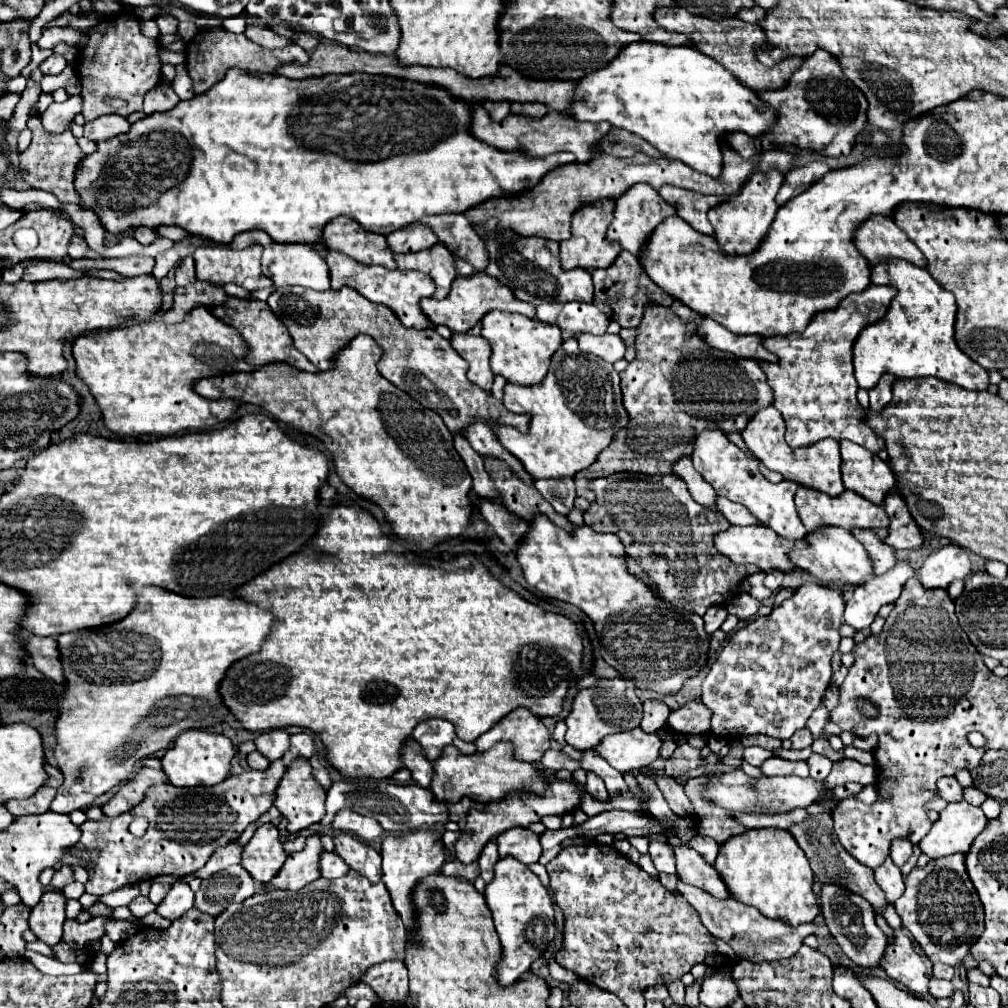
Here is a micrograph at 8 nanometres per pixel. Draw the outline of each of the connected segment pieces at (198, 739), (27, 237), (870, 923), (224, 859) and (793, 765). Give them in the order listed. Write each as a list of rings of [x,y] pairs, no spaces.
[[[203,730],[183,732],[175,744],[161,758],[161,770],[165,772],[169,784],[179,788],[199,788],[199,786],[215,786],[229,776],[231,758],[235,756],[235,746],[229,738],[221,734],[211,734]]]
[[[21,228],[13,236],[14,244],[21,250],[35,249],[38,245],[38,236],[32,228]]]
[[[823,884],[821,886],[821,916],[841,946],[841,950],[863,970],[877,966],[877,958],[881,958],[881,950],[885,950],[887,936],[881,932],[881,928],[875,924],[873,906],[861,898],[859,894],[853,894],[851,890],[837,886],[837,884]]]
[[[235,842],[229,844],[229,846],[225,846],[225,848],[221,848],[221,850],[217,850],[217,852],[213,854],[213,858],[205,864],[205,868],[201,868],[193,873],[193,876],[185,876],[183,882],[189,882],[191,878],[195,877],[207,878],[207,876],[211,876],[211,874],[215,874],[215,872],[231,866],[231,864],[239,864],[239,862],[241,862],[241,852],[243,852],[243,848],[237,846]]]
[[[771,756],[761,764],[761,772],[765,776],[809,776],[809,766],[807,762],[789,762],[789,760]]]

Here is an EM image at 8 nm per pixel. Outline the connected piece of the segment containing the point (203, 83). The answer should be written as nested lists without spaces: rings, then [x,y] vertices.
[[[211,28],[199,32],[191,42],[185,44],[185,56],[187,56],[187,70],[195,86],[195,94],[203,94],[205,90],[209,90],[211,84],[221,80],[229,68],[241,68],[249,72],[275,72],[275,66],[279,66],[281,62],[303,64],[305,60],[309,60],[307,52],[297,44],[285,46],[283,50],[269,50],[251,42],[243,34],[233,34],[223,28]]]

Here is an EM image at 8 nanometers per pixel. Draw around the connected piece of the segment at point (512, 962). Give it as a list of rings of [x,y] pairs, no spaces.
[[[501,858],[495,864],[495,878],[485,886],[483,894],[503,948],[501,960],[497,962],[497,980],[501,986],[509,986],[531,968],[531,964],[555,938],[551,892],[541,886],[539,878],[523,862],[517,862],[515,858]]]

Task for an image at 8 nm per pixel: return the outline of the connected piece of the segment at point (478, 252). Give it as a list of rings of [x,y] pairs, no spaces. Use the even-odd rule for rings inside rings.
[[[463,214],[427,216],[417,220],[415,224],[429,226],[439,242],[445,244],[455,256],[467,260],[479,272],[485,270],[489,262],[489,252],[485,248],[485,242],[477,236],[477,232],[471,228]]]

